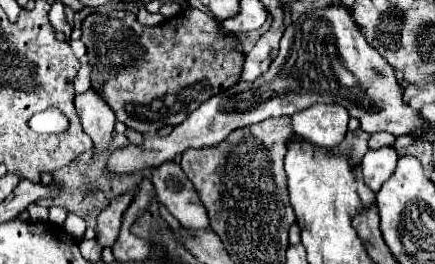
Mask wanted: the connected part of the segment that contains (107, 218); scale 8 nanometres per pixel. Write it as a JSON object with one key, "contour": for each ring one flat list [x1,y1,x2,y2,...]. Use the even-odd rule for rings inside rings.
{"contour":[[127,192,123,196,117,196,111,206,107,210,101,212,101,216,97,218,97,240,103,248,111,248,115,242,117,242,117,236,119,236,119,228,121,228,121,218,123,218,123,212,127,210,127,206,131,204,133,200,133,192]]}

